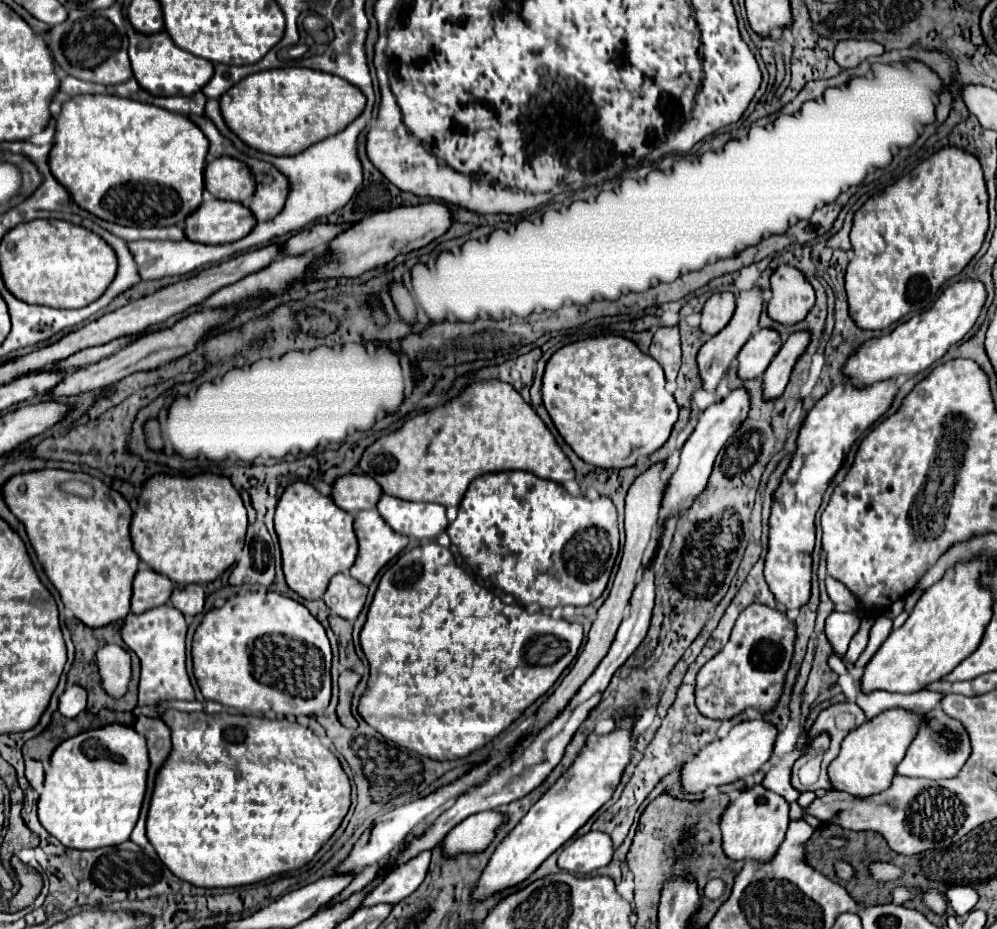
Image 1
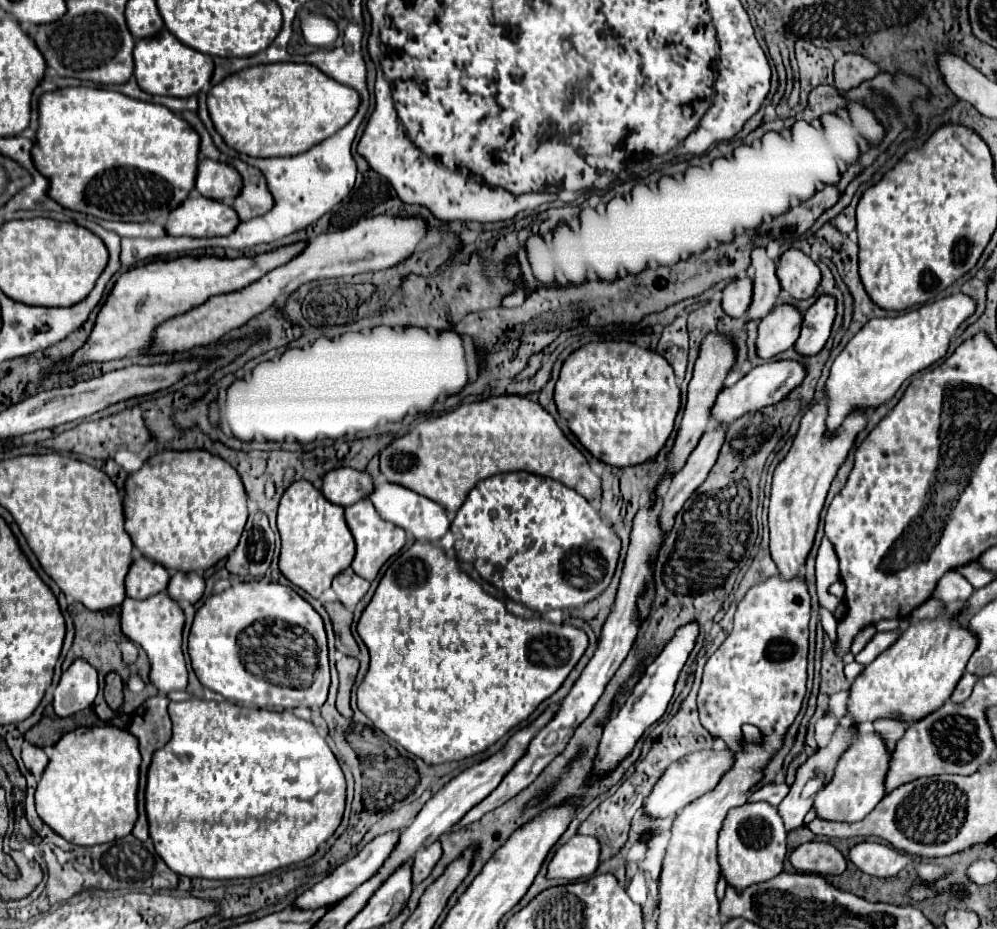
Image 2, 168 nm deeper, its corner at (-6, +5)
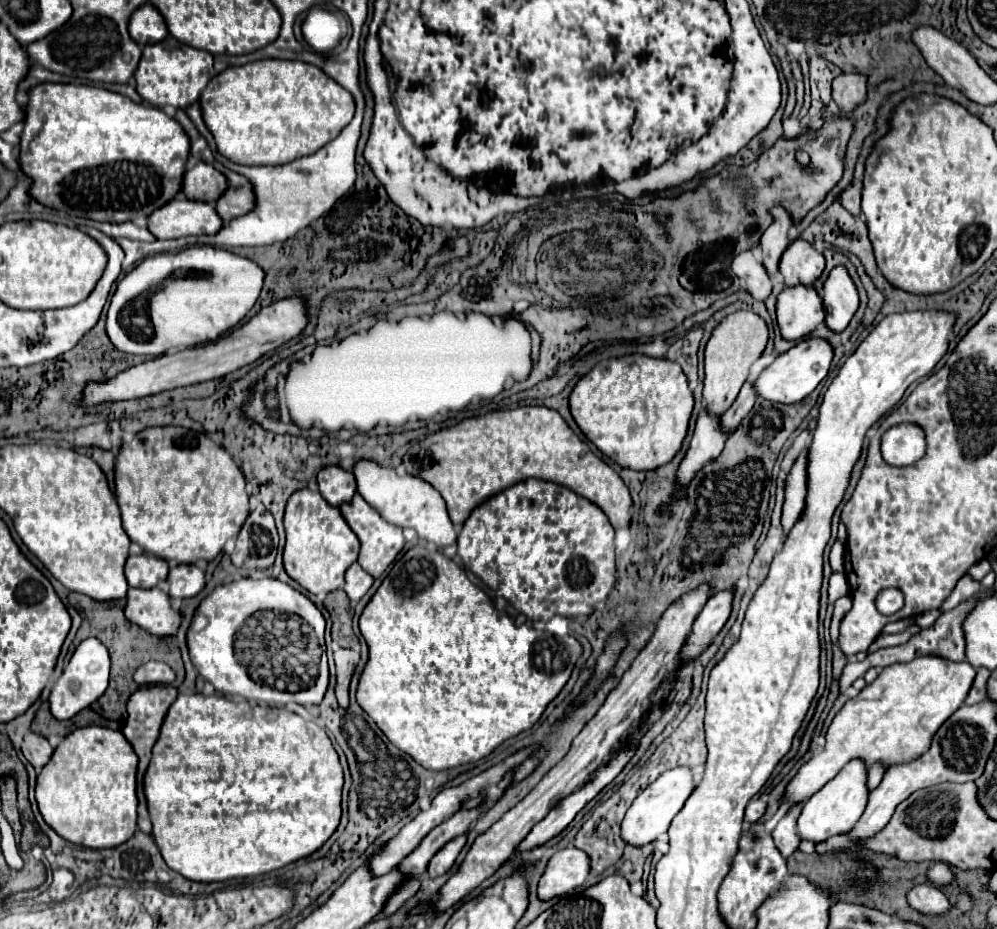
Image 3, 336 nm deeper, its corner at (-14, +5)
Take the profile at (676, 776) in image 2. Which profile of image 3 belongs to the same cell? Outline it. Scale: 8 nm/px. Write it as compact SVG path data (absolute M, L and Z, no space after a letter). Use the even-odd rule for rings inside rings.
M678 767L678 769L670 769L666 773L662 773L654 783L650 783L632 803L632 807L628 809L624 821L622 821L622 837L626 843L630 845L646 845L650 841L654 841L658 835L666 833L672 819L676 817L676 813L680 813L682 805L686 803L686 797L690 797L690 793L694 791L694 769L686 769L686 767Z

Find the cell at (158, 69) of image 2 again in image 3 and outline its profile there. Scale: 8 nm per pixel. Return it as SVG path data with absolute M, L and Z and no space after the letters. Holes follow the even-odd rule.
M168 35L164 41L146 45L142 51L140 65L134 73L136 79L136 91L142 95L142 99L156 107L178 107L184 109L200 99L202 89L206 87L206 81L214 77L214 61L208 51L194 49L186 43L176 41L172 35Z

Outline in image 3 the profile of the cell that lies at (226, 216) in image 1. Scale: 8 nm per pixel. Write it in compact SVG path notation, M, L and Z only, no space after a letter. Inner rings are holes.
M178 193L170 203L150 215L148 229L158 239L178 239L204 233L214 235L218 229L222 229L222 217L218 217L218 211L212 205L186 199L182 193Z

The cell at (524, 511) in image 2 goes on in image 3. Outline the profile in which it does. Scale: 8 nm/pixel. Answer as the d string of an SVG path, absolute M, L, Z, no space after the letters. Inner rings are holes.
M526 479L482 501L466 519L458 535L458 555L464 565L488 587L512 603L532 621L550 621L554 615L588 615L614 587L614 527L598 505L550 481Z

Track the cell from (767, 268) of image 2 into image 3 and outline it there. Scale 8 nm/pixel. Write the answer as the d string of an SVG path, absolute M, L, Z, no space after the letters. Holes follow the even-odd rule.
M780 207L780 209L772 209L774 215L774 223L764 231L762 239L760 239L760 247L762 247L762 265L766 267L768 275L774 277L778 273L778 263L782 259L782 253L788 247L788 229L792 227L790 215Z

